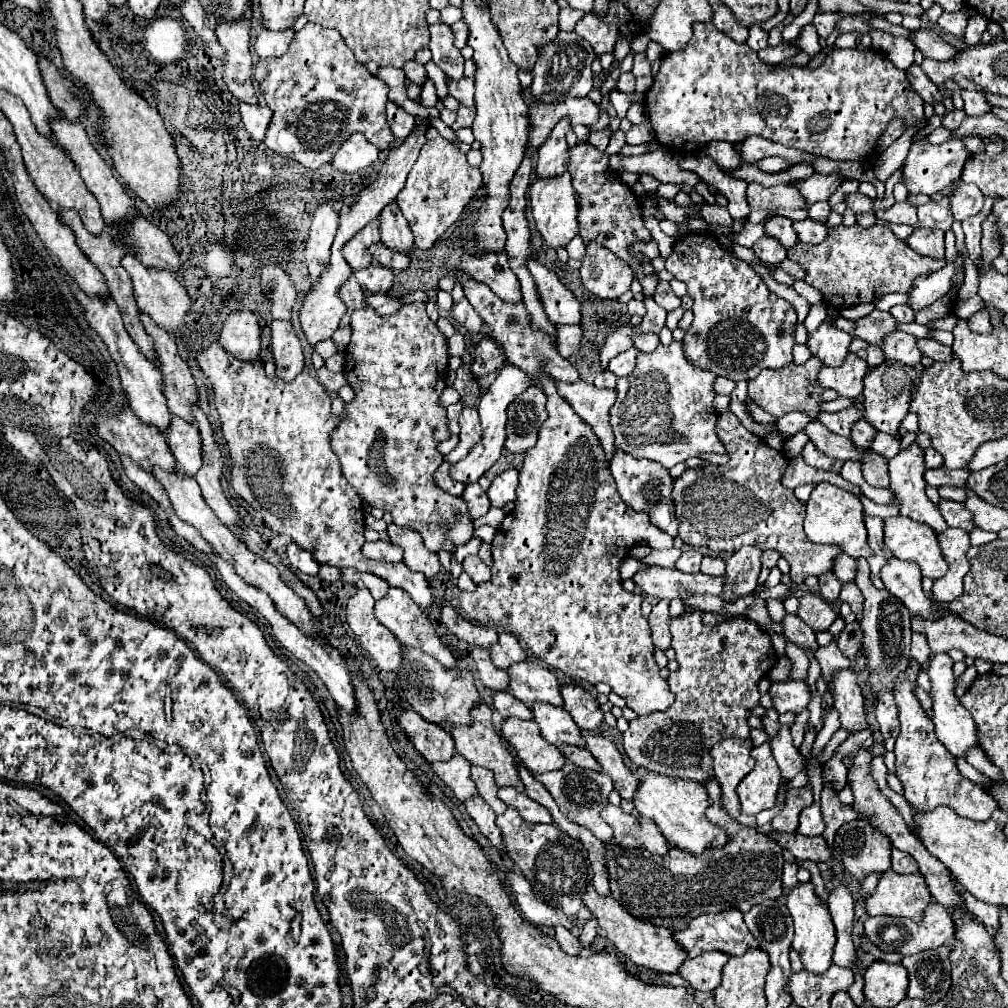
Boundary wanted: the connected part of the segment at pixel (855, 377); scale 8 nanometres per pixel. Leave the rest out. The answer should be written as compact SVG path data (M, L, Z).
M849 353L839 367L821 367L817 381L825 389L835 389L841 397L859 397L863 391L863 377L867 375L867 363L855 353Z

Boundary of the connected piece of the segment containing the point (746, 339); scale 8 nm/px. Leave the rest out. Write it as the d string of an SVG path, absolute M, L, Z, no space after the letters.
M689 233L673 245L671 257L665 261L667 271L687 285L687 293L693 297L693 323L683 339L683 351L687 361L699 369L707 369L719 377L733 381L749 381L763 369L779 369L793 361L791 349L795 345L797 315L789 301L767 289L765 281L741 259L725 251L717 237L707 233Z

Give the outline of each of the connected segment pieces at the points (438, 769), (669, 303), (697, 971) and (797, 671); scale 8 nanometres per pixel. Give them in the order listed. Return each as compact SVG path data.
M453 753L449 761L433 763L431 771L455 793L459 801L477 795L475 783L471 781L471 763L465 757L459 757L459 753Z
M659 281L659 285L655 287L655 293L653 293L653 299L665 311L673 311L673 309L681 307L681 299L671 291L671 287L669 287L667 281Z
M721 951L703 953L691 961L685 961L679 969L679 975L691 985L693 991L713 991L715 987L719 987L721 969L727 959L727 953Z
M789 639L786 640L785 653L793 663L791 670L791 681L802 680L805 681L808 675L809 660L805 653Z

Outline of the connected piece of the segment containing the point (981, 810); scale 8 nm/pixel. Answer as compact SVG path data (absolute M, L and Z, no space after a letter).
M911 661L911 667L901 673L899 685L895 687L895 699L899 705L899 721L901 721L901 733L895 741L895 765L897 765L897 777L903 785L903 795L907 803L915 809L915 813L927 813L939 805L947 805L957 815L973 821L987 821L991 813L995 811L995 799L977 783L965 779L959 775L955 767L955 757L947 753L945 745L935 737L933 723L921 709L917 697L913 695L915 687L915 675L919 671L919 665Z

